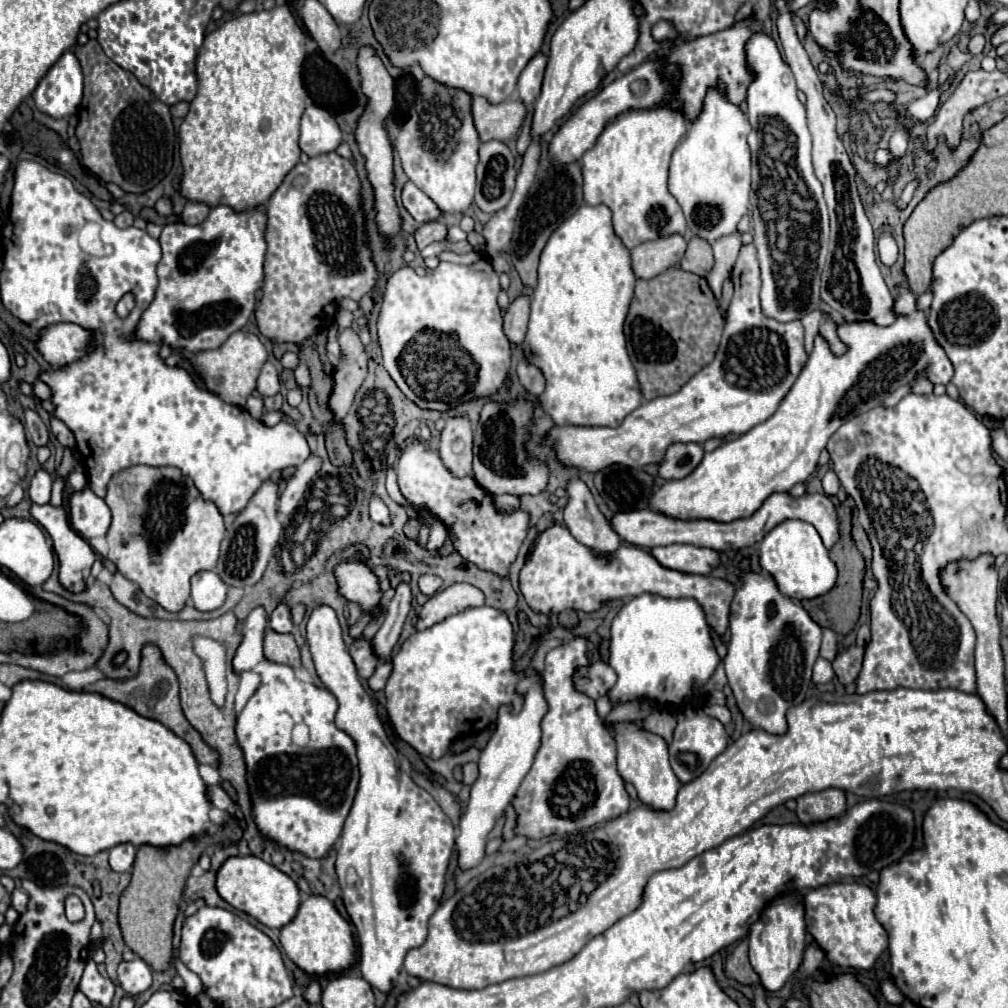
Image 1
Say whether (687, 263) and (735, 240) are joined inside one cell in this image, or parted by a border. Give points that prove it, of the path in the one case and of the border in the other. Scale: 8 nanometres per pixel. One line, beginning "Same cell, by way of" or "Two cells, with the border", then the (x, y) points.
Two cells, with the border (705, 278), (706, 275), (712, 270), (712, 267), (715, 263), (712, 246), (710, 243)

